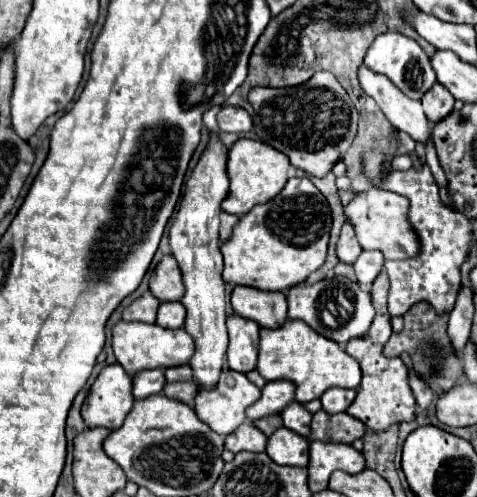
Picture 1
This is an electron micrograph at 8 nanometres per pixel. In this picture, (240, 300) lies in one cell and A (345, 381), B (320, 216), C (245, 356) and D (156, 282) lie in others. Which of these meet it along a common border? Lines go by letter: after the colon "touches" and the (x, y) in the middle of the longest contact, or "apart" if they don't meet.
A: touches (274, 328)
B: touches (257, 288)
C: touches (248, 319)
D: apart

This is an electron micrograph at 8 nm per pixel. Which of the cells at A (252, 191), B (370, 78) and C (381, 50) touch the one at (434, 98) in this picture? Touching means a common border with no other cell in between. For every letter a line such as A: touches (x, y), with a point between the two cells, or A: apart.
A: apart
B: touches (425, 114)
C: touches (428, 91)

